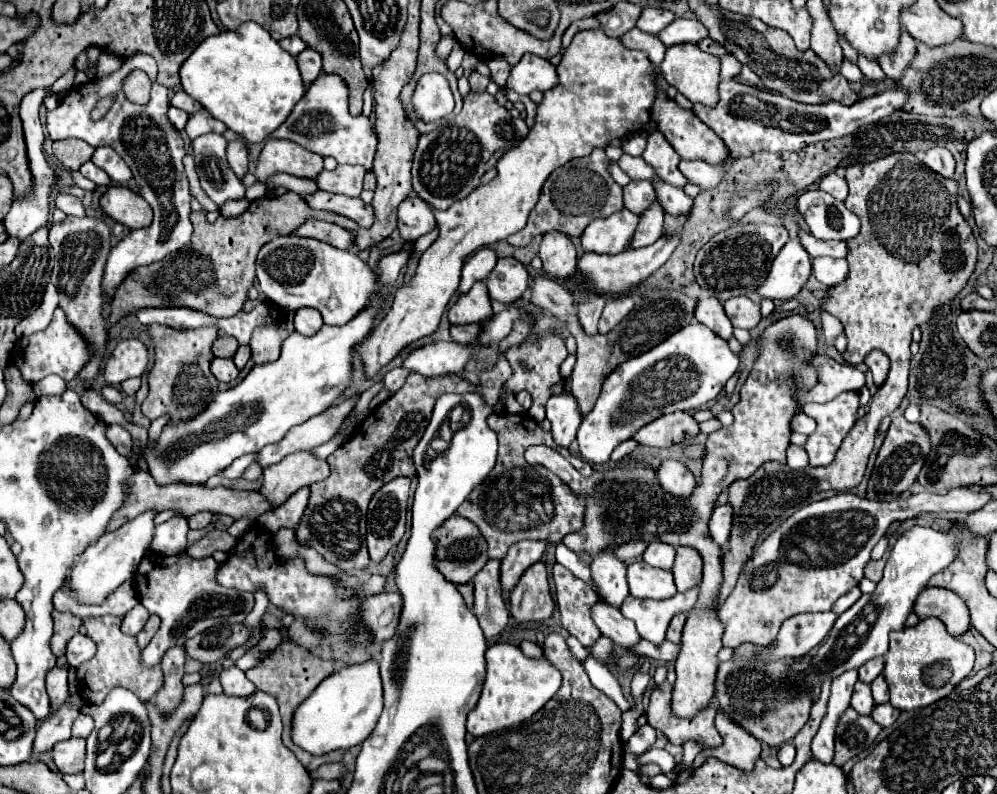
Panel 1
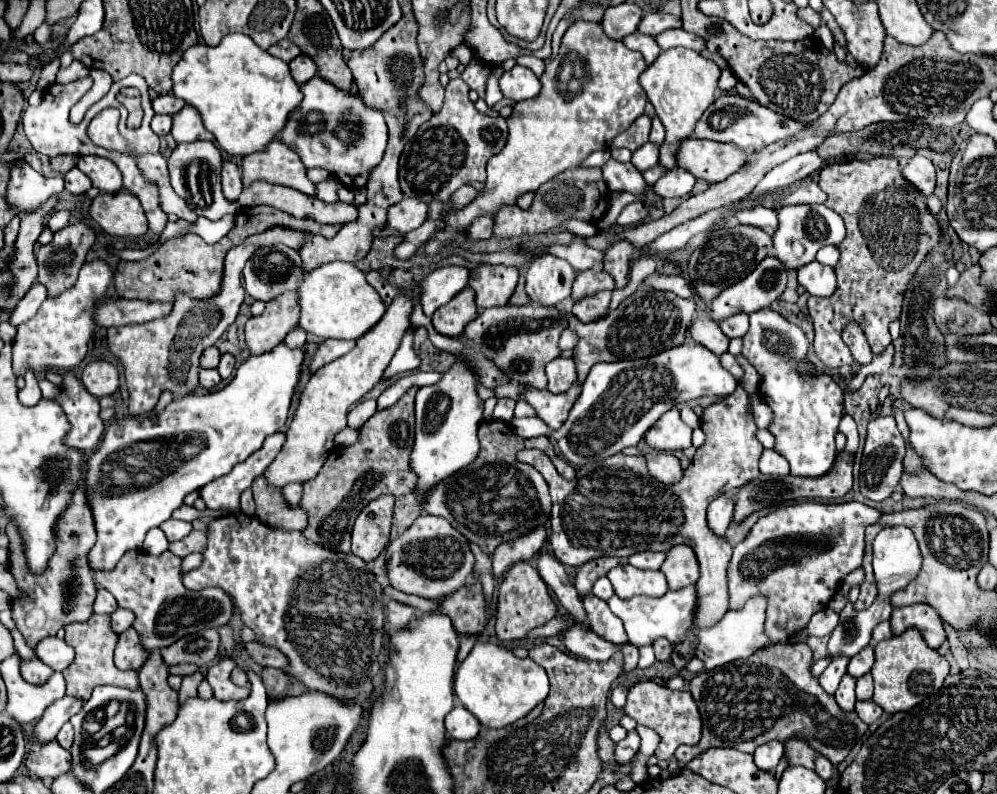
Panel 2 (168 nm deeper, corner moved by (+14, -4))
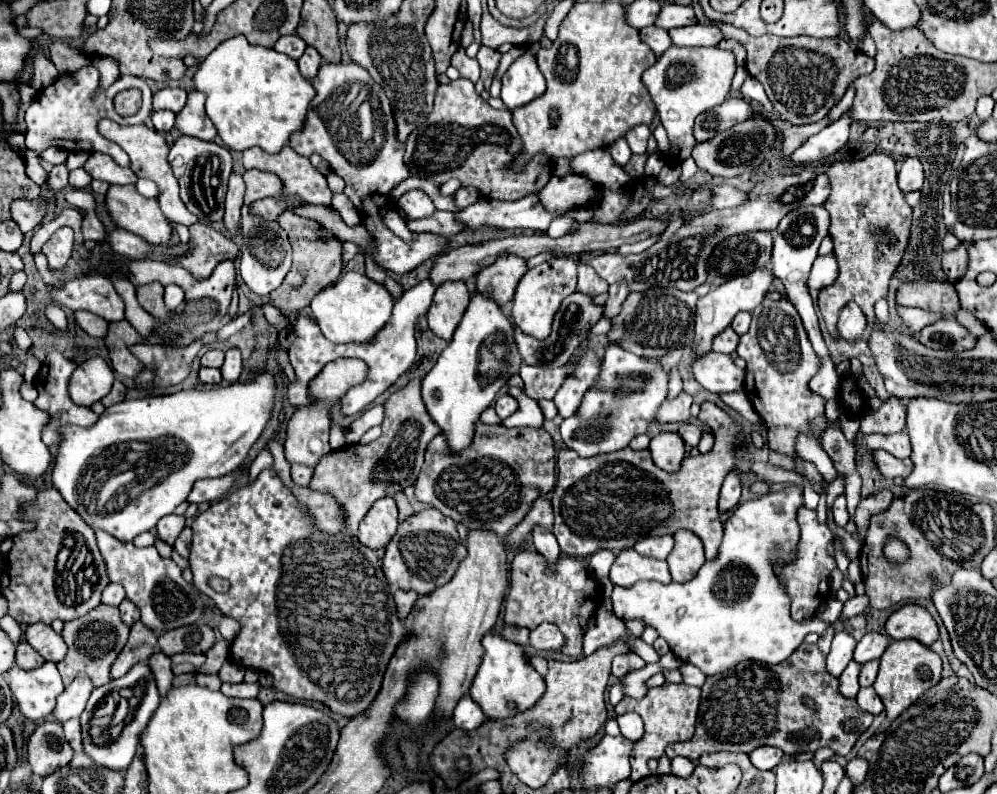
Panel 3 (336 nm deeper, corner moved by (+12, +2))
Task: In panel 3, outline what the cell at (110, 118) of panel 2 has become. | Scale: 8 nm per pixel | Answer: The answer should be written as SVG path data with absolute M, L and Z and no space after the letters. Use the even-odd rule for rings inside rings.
M100 121L98 125L100 133L104 137L108 137L110 141L118 143L130 157L130 167L132 171L138 175L138 177L146 177L146 179L152 179L158 187L160 187L160 197L158 197L158 203L160 203L160 209L162 213L172 221L172 223L180 223L180 225L194 225L198 223L198 217L188 213L188 209L184 209L180 197L178 197L178 185L176 185L176 177L172 175L172 169L168 165L168 145L164 141L164 137L160 133L156 133L154 129L150 129L148 125L120 125L116 121Z

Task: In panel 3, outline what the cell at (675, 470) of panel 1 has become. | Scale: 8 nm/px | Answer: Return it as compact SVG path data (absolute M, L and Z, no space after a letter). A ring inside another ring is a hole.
M658 433L650 441L650 453L660 469L676 471L684 457L684 441L678 433Z

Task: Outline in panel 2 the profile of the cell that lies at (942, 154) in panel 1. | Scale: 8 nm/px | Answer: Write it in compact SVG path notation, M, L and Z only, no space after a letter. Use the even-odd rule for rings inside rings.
M914 155L902 169L902 175L910 183L914 183L914 187L918 187L924 195L930 195L936 187L936 167L930 159L922 155Z

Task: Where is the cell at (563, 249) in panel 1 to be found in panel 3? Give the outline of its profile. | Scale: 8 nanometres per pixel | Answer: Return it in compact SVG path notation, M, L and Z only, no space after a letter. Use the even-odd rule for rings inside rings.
M552 257L532 269L520 279L516 287L516 295L512 301L510 317L512 323L526 335L536 339L546 339L552 331L552 321L560 303L576 291L576 261L572 257Z

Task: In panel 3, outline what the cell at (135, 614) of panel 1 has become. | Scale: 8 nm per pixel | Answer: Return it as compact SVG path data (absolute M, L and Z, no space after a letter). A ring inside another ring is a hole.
M124 599L118 609L120 609L122 621L124 621L126 625L134 625L134 623L140 619L140 609L138 609L132 601L128 601L128 599Z

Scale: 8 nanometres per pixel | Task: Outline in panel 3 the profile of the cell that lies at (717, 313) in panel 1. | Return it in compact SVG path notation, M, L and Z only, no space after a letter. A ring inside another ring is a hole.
M726 329L726 331L722 331L716 339L714 339L714 343L712 343L712 349L714 351L718 351L718 353L726 353L726 355L732 355L734 351L736 351L736 347L738 347L738 341L740 341L740 337L734 333L734 329Z

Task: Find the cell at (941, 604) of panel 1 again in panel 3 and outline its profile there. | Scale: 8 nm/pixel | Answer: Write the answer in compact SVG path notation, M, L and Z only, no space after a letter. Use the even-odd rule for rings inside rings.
M914 603L894 611L894 615L888 617L884 629L892 639L916 639L926 647L938 639L938 625L932 615Z

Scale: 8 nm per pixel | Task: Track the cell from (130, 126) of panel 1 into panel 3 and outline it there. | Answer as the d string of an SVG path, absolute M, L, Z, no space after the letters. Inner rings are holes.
M88 65L72 75L60 75L56 83L42 89L26 109L26 149L32 149L36 153L44 151L46 147L62 147L66 151L100 151L108 153L118 165L130 167L128 155L116 143L108 141L98 133L98 121L112 119L120 125L144 123L152 113L152 91L144 79L134 75L120 75L108 89L102 89L92 95L92 85L98 85L98 77L98 70L93 65ZM124 89L140 89L142 93L142 105L132 117L120 117L114 109L114 97Z

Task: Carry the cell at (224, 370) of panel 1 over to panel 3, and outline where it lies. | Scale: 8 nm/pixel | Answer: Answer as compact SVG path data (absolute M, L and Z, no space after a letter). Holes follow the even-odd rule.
M202 367L200 369L200 381L208 383L208 385L218 385L222 381L220 369L206 369L206 367Z

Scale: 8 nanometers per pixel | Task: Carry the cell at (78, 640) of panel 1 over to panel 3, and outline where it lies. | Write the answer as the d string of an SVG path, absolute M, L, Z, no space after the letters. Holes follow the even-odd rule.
M44 623L28 625L24 637L46 661L52 661L52 663L58 663L68 651L68 647L64 645L64 639L50 625L44 625Z

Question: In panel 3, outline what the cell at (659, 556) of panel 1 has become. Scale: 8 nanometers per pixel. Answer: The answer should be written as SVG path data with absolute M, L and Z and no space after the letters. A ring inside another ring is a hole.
M662 535L662 537L646 537L642 541L638 541L634 545L634 549L640 553L640 555L648 555L648 557L654 557L654 559L666 559L668 553L672 551L674 547L674 539L672 535Z

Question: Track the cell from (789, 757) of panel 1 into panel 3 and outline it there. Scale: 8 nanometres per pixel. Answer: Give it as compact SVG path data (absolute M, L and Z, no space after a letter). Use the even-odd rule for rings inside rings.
M758 747L750 753L750 761L760 771L772 771L780 763L782 755L784 753L780 753L780 749L776 747Z

